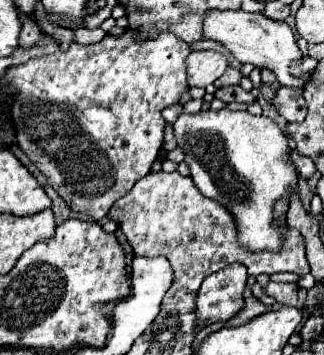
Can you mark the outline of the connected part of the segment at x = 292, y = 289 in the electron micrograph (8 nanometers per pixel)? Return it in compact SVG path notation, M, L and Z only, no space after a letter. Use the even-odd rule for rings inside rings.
M269 282L265 292L283 306L295 307L298 303L297 282Z

